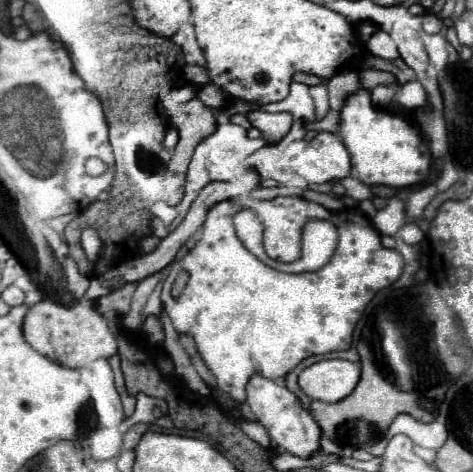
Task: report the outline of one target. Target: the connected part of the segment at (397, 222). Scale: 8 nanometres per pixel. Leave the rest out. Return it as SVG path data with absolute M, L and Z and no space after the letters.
M398 197L388 199L388 205L376 213L372 223L380 231L380 235L396 235L398 229L406 223L406 205L404 205L404 201L398 199Z

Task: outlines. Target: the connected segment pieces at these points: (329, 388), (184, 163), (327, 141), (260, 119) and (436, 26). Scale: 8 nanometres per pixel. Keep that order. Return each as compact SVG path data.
M326 359L306 367L300 377L300 389L324 403L336 403L348 397L360 381L360 365L344 359Z
M194 97L188 103L182 103L180 115L172 119L172 125L178 129L180 141L172 153L170 167L178 175L184 175L196 145L216 131L216 119L212 109Z
M328 131L318 133L310 141L292 143L284 153L284 163L286 163L286 169L296 171L298 175L302 175L310 183L328 183L328 181L334 181L334 179L338 181L338 179L348 177L350 169L352 169L348 149L344 147L344 143L340 141L338 135L328 133Z
M252 111L248 115L250 123L262 131L266 143L274 145L278 143L292 127L292 115L290 113L266 113L266 111Z
M426 13L424 15L424 31L426 33L438 33L442 27L442 19L436 17L434 13Z

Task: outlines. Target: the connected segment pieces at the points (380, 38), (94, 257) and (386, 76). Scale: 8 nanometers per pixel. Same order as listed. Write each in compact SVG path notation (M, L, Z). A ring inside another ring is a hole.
M376 31L376 33L370 37L370 41L366 43L366 47L368 47L368 51L370 51L372 55L378 55L378 57L382 57L382 59L398 59L398 57L400 57L396 43L394 43L392 37L390 37L388 33L384 33L384 31Z
M86 229L82 233L82 247L84 247L84 253L86 253L86 259L90 263L96 263L100 259L100 251L102 251L102 241L98 237L98 233L94 229Z
M366 69L360 73L360 85L366 89L374 89L376 85L392 85L392 83L396 83L396 77L388 71Z

